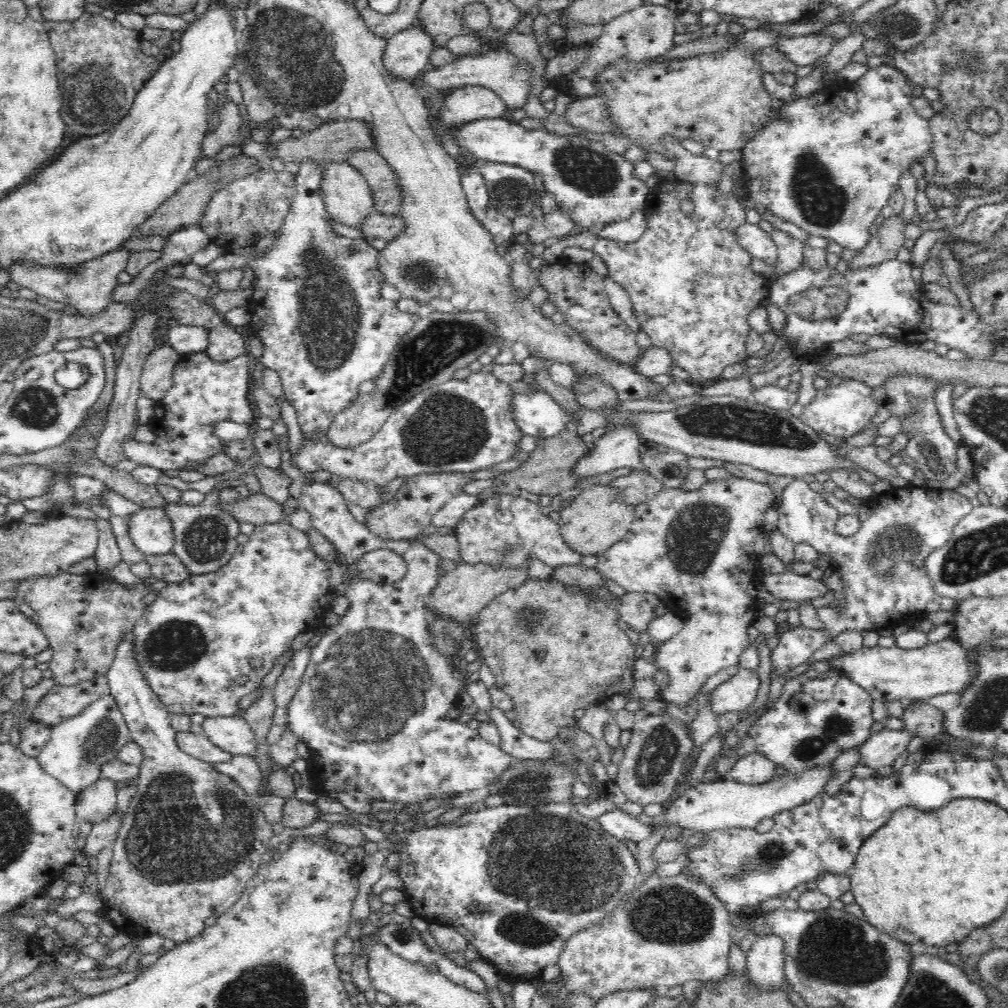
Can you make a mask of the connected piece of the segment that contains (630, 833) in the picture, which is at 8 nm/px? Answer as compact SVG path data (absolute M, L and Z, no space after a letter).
M616 808L605 812L596 818L596 821L606 829L606 832L620 840L626 838L638 843L652 836L650 825L644 824L637 817L627 814L622 809Z

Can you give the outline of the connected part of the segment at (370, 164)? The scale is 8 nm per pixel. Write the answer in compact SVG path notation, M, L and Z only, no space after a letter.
M375 149L358 150L347 162L360 172L370 186L374 196L374 209L384 215L398 215L404 197L398 185L398 177L390 164Z

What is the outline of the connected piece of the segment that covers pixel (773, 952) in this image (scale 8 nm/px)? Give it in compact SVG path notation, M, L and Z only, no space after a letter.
M756 936L746 954L746 962L751 983L758 990L766 992L784 986L784 941L780 936Z

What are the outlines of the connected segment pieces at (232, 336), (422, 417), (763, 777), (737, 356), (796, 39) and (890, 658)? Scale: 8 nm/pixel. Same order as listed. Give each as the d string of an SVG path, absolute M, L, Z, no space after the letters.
M224 321L220 326L208 331L210 331L209 344L205 351L214 362L228 362L232 358L247 354L248 340L234 325Z
M470 373L466 379L448 380L424 392L418 392L414 398L404 402L396 412L392 412L389 420L370 440L355 447L340 448L332 445L326 432L322 432L321 437L317 439L303 439L301 449L292 456L291 463L303 473L324 470L337 478L368 480L378 488L386 486L395 478L406 480L419 474L488 470L494 464L512 459L520 450L518 442L525 434L515 420L512 407L514 394L515 391L509 383L501 381L492 373Z
M751 753L736 762L728 777L740 784L764 784L776 776L776 768L766 756Z
M660 180L650 189L648 198L646 200L645 208L646 221L648 221L648 228L642 235L640 240L636 242L618 242L617 240L610 240L609 238L599 238L593 246L594 254L598 254L600 258L608 266L608 278L612 278L618 282L630 295L632 301L632 308L636 319L640 321L640 328L644 330L652 345L660 348L665 348L671 354L673 364L680 366L690 373L690 383L694 385L703 385L714 382L720 379L723 370L730 365L742 363L748 357L746 354L746 336L750 332L751 326L747 322L748 315L760 306L760 302L764 299L769 299L770 283L771 281L760 276L752 269L752 255L738 244L736 232L746 223L747 209L743 206L742 200L732 192L724 192L718 188L717 184L694 184L688 183L686 180Z
M820 34L783 37L782 40L778 40L776 49L780 49L782 55L786 55L788 59L792 60L792 63L806 66L814 64L816 60L826 56L836 42L840 42L840 39Z
M952 638L914 650L903 650L896 645L891 648L864 646L853 654L846 653L841 658L832 658L829 661L832 671L844 674L852 683L864 688L873 700L881 703L900 700L927 701L936 695L961 693L974 680L970 674L970 664L973 663L970 654Z

